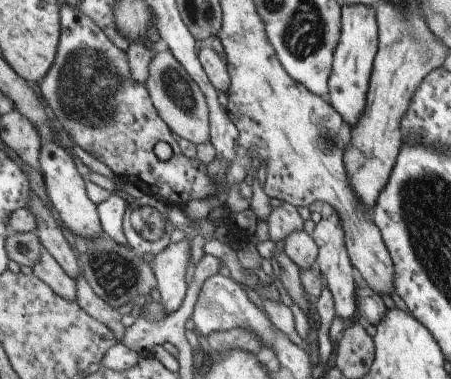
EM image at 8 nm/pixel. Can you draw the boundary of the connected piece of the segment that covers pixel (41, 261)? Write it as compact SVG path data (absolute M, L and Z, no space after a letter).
M44 249L31 269L36 279L42 281L57 297L66 302L76 300L75 281L64 274L63 269Z

